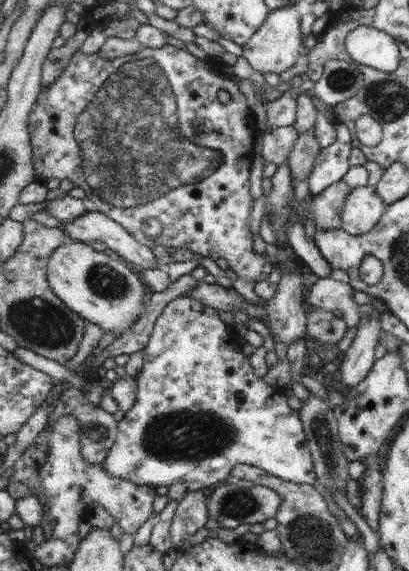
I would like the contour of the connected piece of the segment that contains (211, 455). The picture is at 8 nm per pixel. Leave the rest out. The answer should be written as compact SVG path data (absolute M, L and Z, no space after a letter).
M185 295L178 296L170 303L167 303L161 315L154 322L147 344L142 350L143 367L136 377L138 384L136 407L125 414L124 418L118 423L118 437L115 446L103 463L106 465L108 472L113 476L153 489L161 486L169 488L176 482L182 482L187 485L187 483L195 481L202 486L202 490L208 491L217 485L226 483L226 477L230 475L231 469L234 469L238 464L246 464L261 469L268 475L277 477L285 482L313 485L316 476L314 475L310 452L306 447L306 438L297 411L289 408L282 389L269 387L269 385L265 385L265 381L253 375L248 363L248 356L245 356L241 349L241 343L242 340L237 333L221 322L215 309Z

